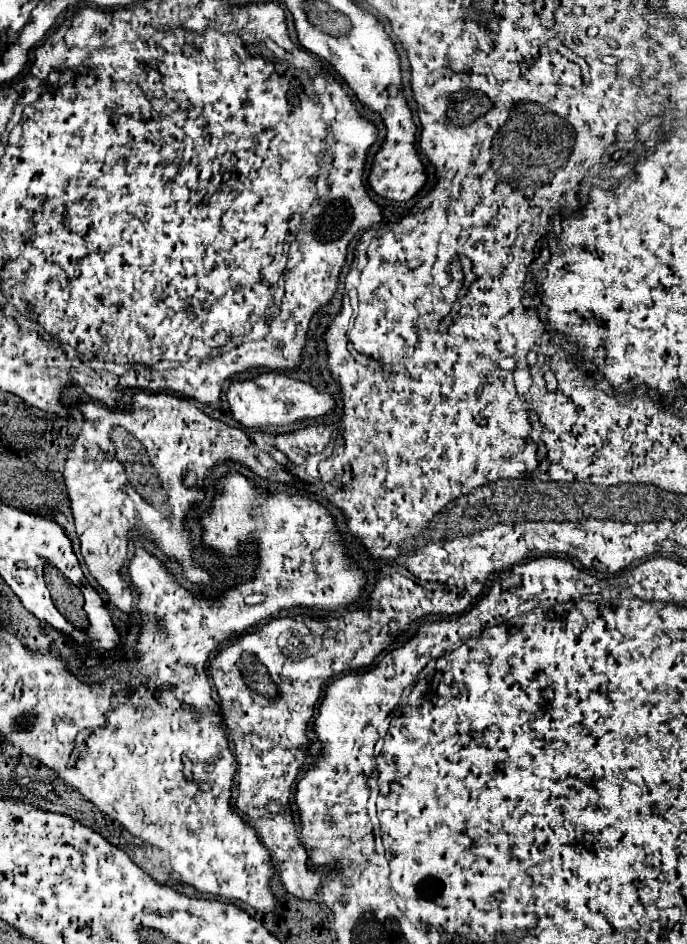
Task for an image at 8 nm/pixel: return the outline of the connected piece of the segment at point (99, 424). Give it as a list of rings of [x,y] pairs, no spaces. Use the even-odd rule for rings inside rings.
[[[134,392],[132,408],[124,410],[108,410],[94,402],[80,402],[76,406],[84,416],[84,424],[66,456],[64,482],[68,488],[70,508],[76,522],[82,556],[92,576],[110,594],[112,604],[128,614],[132,612],[132,592],[124,584],[120,568],[126,560],[128,538],[136,524],[146,526],[146,530],[158,542],[164,554],[178,560],[192,582],[208,582],[208,572],[202,570],[198,562],[190,558],[190,540],[182,526],[188,506],[200,502],[204,494],[194,490],[180,490],[178,484],[182,482],[182,476],[186,472],[192,472],[196,476],[196,484],[204,486],[204,478],[220,460],[236,460],[248,464],[248,468],[262,478],[262,450],[258,450],[250,442],[250,436],[244,430],[226,426],[224,422],[214,420],[204,410],[196,408],[194,402],[168,392]],[[120,430],[126,430],[128,434],[132,434],[132,438],[122,438],[118,442],[116,454],[114,442],[116,432]]]

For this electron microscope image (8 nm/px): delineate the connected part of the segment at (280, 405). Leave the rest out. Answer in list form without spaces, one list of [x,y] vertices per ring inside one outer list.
[[[262,372],[252,380],[230,382],[226,400],[228,400],[228,410],[232,418],[250,430],[286,426],[296,420],[328,414],[334,408],[334,400],[328,394],[318,392],[310,384],[294,380],[282,372]]]

